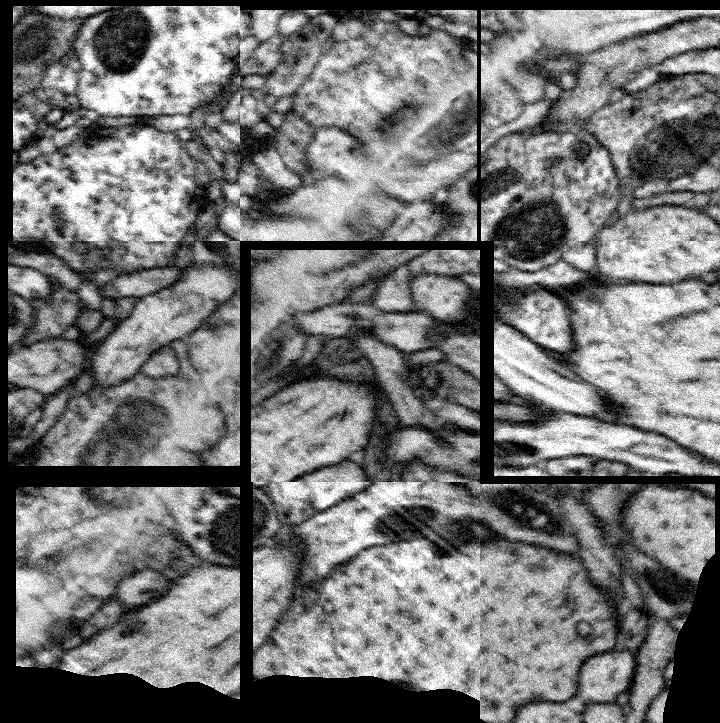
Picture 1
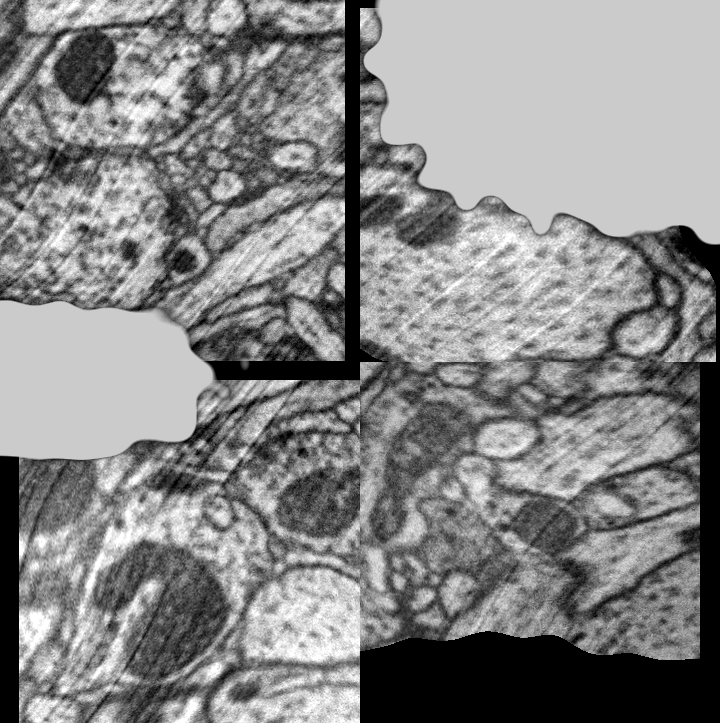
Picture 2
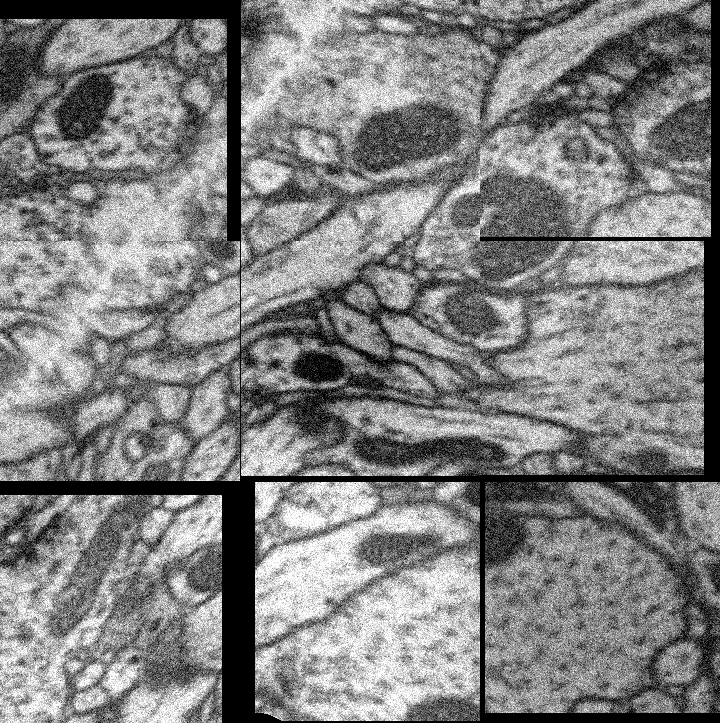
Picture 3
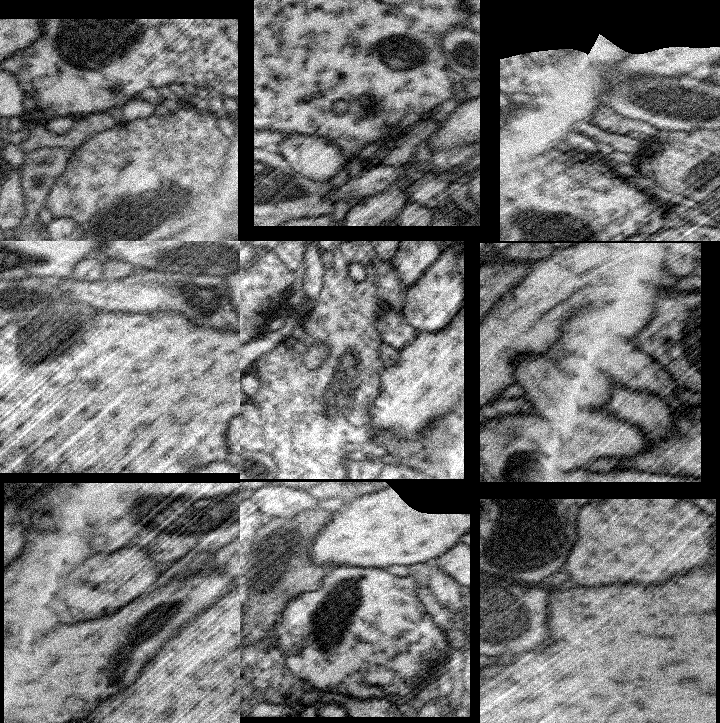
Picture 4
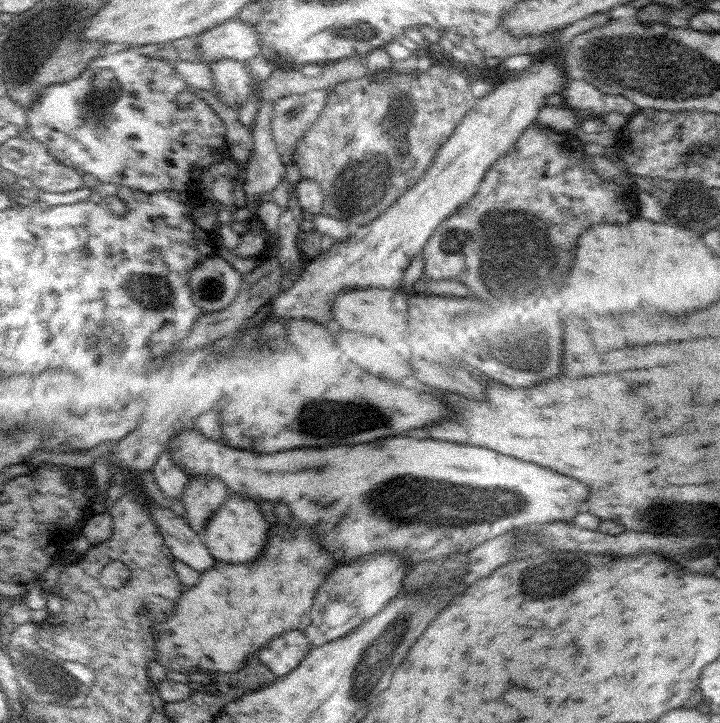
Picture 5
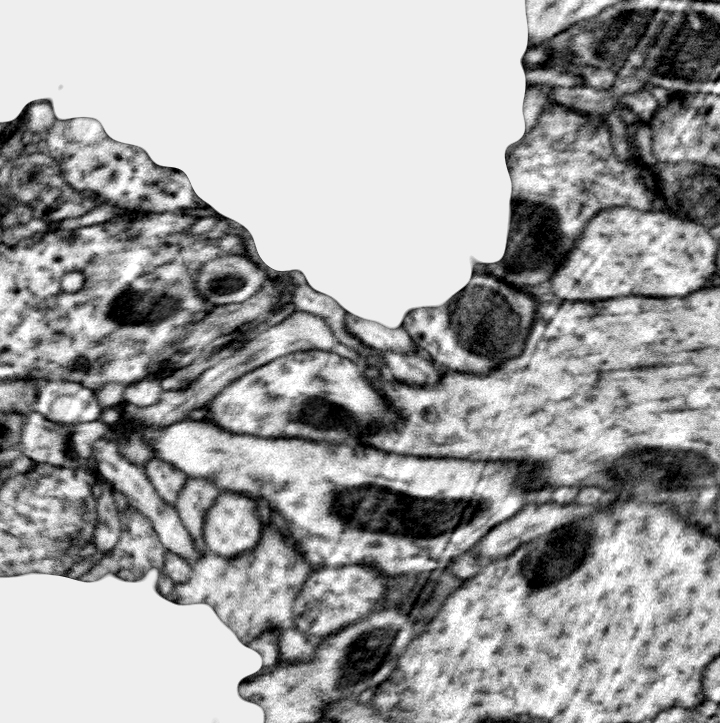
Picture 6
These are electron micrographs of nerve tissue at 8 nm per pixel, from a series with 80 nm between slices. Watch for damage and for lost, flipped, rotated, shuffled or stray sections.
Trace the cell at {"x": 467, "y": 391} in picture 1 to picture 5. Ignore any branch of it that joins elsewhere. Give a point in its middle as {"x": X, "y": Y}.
{"x": 438, "y": 378}

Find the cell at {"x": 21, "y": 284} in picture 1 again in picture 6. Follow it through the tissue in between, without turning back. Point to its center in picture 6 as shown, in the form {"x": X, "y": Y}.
{"x": 66, "y": 403}

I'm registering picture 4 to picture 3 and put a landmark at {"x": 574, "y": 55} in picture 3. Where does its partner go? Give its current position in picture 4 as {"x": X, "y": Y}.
{"x": 581, "y": 113}

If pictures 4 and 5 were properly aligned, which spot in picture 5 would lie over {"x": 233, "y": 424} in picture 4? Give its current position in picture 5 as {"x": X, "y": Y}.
{"x": 700, "y": 671}

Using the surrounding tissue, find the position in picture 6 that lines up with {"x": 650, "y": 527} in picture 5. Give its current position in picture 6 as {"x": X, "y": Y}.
{"x": 637, "y": 482}

